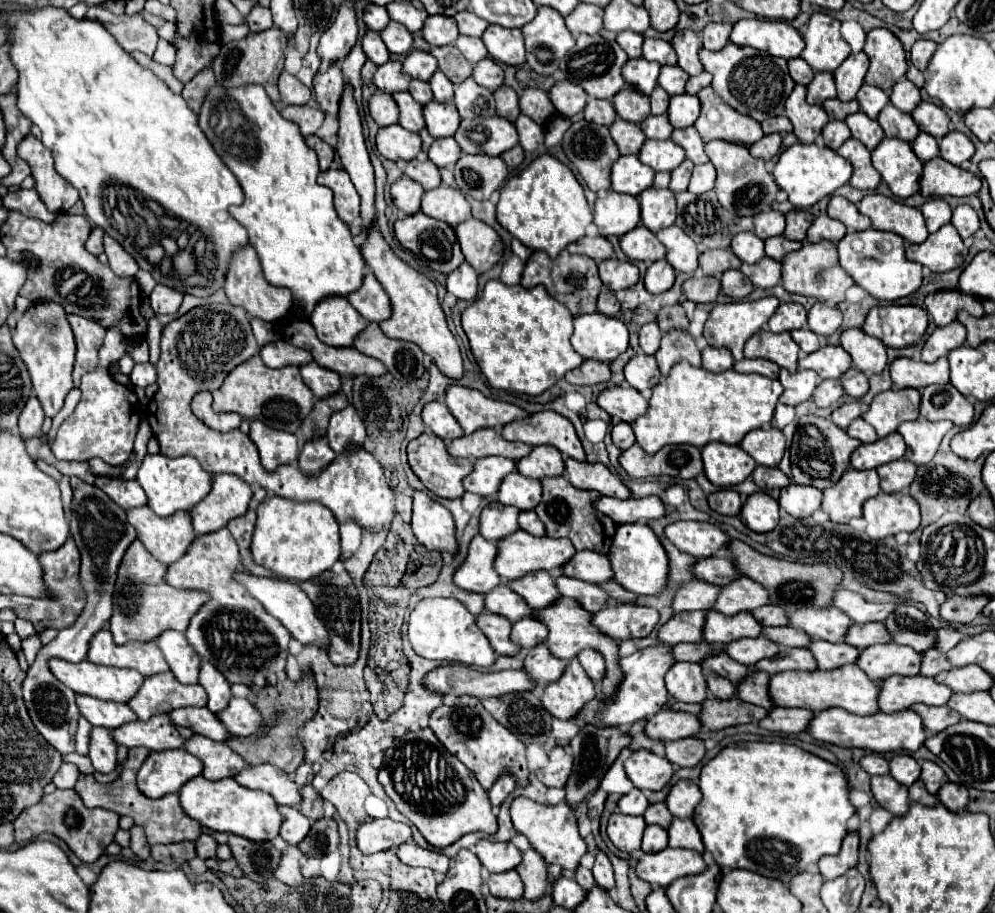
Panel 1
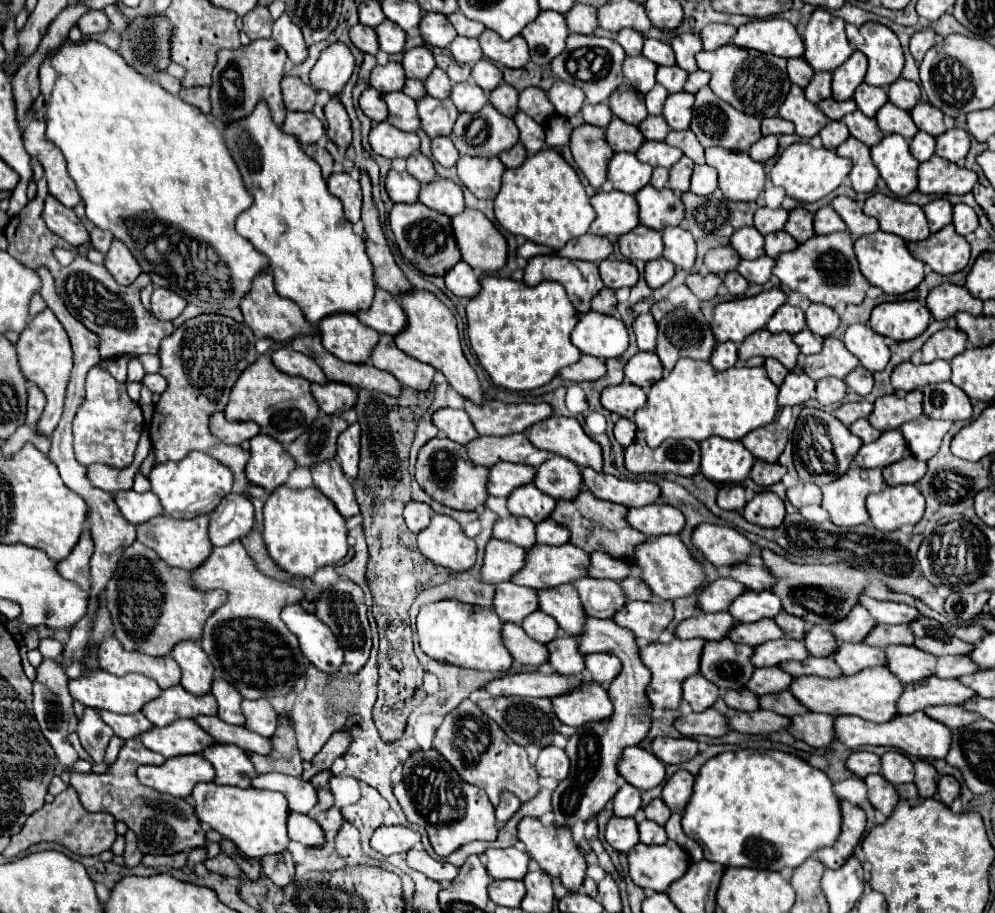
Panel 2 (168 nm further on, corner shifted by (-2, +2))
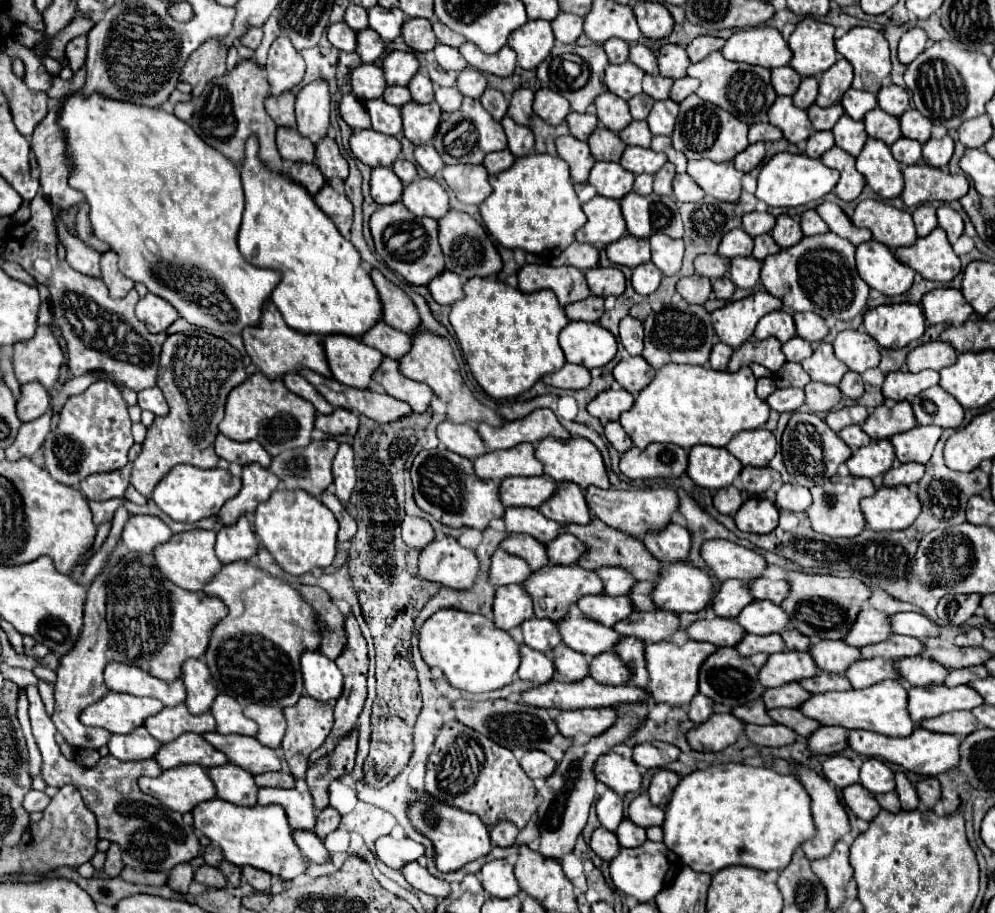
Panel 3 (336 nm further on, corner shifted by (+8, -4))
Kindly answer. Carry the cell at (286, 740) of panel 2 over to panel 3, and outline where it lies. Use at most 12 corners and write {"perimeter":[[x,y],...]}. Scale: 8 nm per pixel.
{"perimeter":[[284,771],[254,775],[258,787],[292,789],[294,777]]}

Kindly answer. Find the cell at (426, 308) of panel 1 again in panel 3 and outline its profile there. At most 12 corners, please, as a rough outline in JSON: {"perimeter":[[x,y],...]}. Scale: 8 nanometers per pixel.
{"perimeter":[[420,327],[398,359],[446,403],[452,423],[500,425],[464,385],[446,337]]}

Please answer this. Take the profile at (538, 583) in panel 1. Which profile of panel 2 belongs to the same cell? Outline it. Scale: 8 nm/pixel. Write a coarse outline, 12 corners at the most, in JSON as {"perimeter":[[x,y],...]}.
{"perimeter":[[572,583],[538,591],[540,609],[572,637],[586,613]]}

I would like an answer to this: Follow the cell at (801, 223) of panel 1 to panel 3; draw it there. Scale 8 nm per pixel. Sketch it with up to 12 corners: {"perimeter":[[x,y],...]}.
{"perimeter":[[780,215],[772,237],[782,249],[796,245],[802,235],[800,223]]}

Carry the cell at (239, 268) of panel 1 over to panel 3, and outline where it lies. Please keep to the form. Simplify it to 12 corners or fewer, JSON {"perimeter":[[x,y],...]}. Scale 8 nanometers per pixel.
{"perimeter":[[272,301],[244,327],[252,363],[270,379],[298,367],[330,377],[322,337],[288,327]]}

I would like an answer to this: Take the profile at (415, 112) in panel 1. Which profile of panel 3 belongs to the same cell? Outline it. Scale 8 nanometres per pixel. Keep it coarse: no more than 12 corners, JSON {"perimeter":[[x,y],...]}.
{"perimeter":[[384,99],[364,103],[372,129],[384,135],[402,131],[400,107]]}

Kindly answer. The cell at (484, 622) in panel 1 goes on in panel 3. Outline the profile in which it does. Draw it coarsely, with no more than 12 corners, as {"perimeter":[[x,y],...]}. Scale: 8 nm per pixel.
{"perimeter":[[520,645],[518,677],[546,683],[554,663],[546,653]]}

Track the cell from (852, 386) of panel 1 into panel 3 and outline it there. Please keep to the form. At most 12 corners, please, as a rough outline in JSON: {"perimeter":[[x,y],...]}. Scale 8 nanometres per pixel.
{"perimeter":[[848,371],[838,387],[842,395],[860,399],[864,381],[858,373]]}

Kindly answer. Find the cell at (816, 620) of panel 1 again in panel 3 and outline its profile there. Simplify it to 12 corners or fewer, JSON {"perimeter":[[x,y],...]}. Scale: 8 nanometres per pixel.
{"perimeter":[[862,609],[842,639],[850,647],[892,635],[888,615]]}

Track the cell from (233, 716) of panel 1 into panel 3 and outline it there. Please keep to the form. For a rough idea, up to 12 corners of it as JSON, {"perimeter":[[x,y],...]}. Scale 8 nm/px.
{"perimeter":[[252,703],[244,715],[258,725],[256,739],[278,747],[286,731],[282,709]]}

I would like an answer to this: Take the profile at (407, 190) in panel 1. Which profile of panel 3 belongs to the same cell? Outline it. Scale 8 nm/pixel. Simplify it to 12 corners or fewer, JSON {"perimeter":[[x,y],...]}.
{"perimeter":[[392,169],[372,171],[370,191],[376,203],[402,199],[404,183]]}

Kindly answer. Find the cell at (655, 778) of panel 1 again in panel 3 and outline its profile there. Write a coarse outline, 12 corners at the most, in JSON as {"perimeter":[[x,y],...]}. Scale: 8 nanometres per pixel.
{"perimeter":[[614,751],[594,765],[596,779],[618,795],[638,791],[642,773]]}

